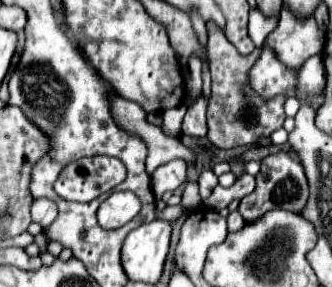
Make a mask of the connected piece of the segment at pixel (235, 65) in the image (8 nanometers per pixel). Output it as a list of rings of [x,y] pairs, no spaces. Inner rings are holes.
[[[209,28],[209,70],[211,70],[211,100],[207,108],[207,126],[209,126],[209,142],[217,148],[239,148],[251,146],[259,136],[271,136],[275,130],[283,128],[285,112],[283,112],[283,96],[279,100],[259,100],[259,96],[243,96],[243,76],[251,70],[251,64],[259,58],[261,50],[253,50],[249,56],[239,54],[233,44],[225,38],[223,32],[215,32]]]

